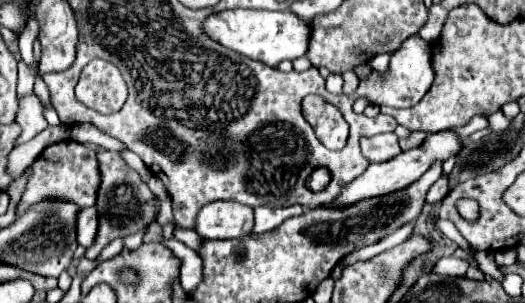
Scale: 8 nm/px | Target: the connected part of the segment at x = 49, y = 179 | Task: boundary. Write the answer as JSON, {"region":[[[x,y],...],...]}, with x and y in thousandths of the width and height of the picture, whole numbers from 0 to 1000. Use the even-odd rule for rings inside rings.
{"region":[[[137,459],[103,472],[88,485],[76,518],[61,538],[61,578],[50,604],[50,624],[34,663],[30,716],[42,716],[61,677],[76,663],[130,663],[149,683],[175,683],[183,657],[183,617],[187,617],[187,538],[183,505]]]}

